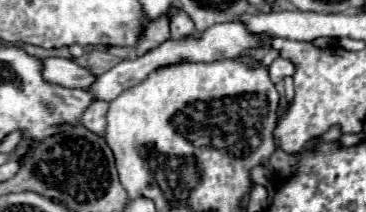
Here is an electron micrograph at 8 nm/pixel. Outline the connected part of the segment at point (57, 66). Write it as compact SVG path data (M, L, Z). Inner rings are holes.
M45 58L43 64L43 78L47 78L47 82L51 84L89 90L97 80L97 76L89 72L89 68L79 66L77 62L67 58Z

